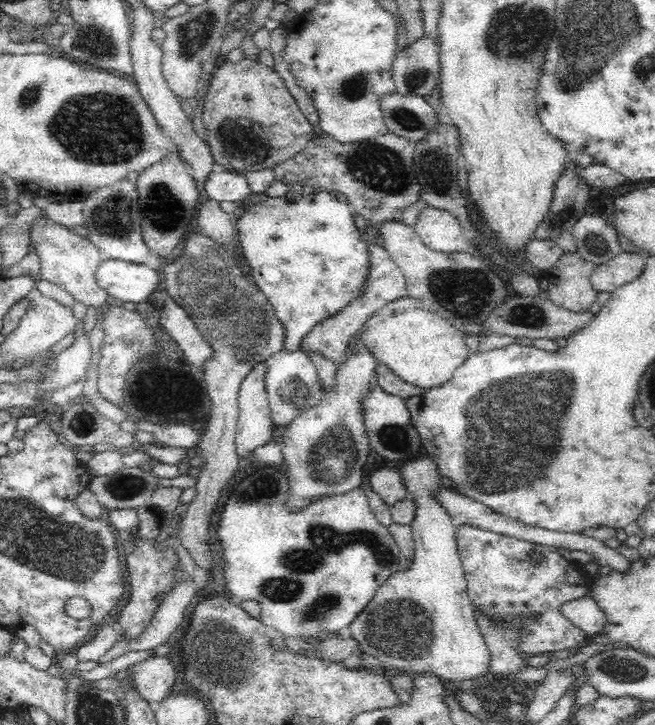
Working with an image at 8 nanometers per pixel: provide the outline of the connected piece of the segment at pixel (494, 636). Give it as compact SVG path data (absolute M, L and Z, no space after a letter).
M478 609L474 610L474 621L477 622L478 630L481 631L490 653L490 674L498 676L516 674L529 666L527 662L532 654L523 653L516 648L518 628L503 628L502 624L498 624L496 628L492 627L491 621Z

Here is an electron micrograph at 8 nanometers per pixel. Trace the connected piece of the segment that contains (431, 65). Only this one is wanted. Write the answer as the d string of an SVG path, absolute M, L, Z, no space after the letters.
M439 33L423 35L405 46L398 45L390 70L396 92L424 96L439 86Z

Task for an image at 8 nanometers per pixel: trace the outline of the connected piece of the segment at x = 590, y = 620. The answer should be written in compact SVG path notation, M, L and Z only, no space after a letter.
M591 588L590 593L586 594L584 597L576 598L572 602L567 602L566 604L562 605L561 611L567 619L570 619L570 622L573 622L574 626L577 626L578 628L580 628L580 630L585 631L587 637L594 636L594 634L602 632L602 629L604 628L604 623L606 622L606 617L604 616L604 613L602 612L602 610L600 610L600 607L596 604L596 601L591 594Z

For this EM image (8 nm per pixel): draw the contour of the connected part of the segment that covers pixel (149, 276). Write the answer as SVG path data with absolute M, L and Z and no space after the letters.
M102 258L94 279L110 301L124 306L128 306L124 302L144 302L148 296L156 294L156 290L161 290L159 271L142 263Z

